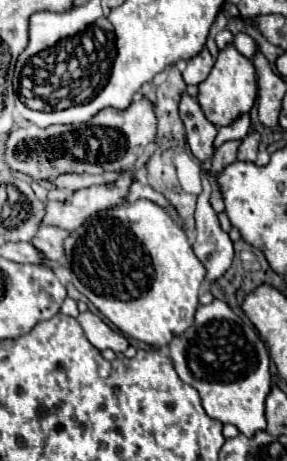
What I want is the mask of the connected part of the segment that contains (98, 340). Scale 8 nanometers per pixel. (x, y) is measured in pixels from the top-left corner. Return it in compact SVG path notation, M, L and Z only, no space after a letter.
M86 311L86 313L80 313L78 315L78 323L86 335L86 339L98 349L98 351L104 351L104 349L112 349L114 353L124 353L128 349L128 339L120 333L120 331L114 331L110 325L106 325L98 315L94 315L92 311Z

